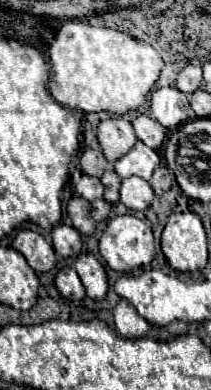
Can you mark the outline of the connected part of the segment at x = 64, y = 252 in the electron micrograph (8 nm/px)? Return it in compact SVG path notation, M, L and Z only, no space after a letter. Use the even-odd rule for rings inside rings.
M58 224L52 230L52 246L54 246L54 252L62 258L76 258L82 250L82 238L76 228Z

